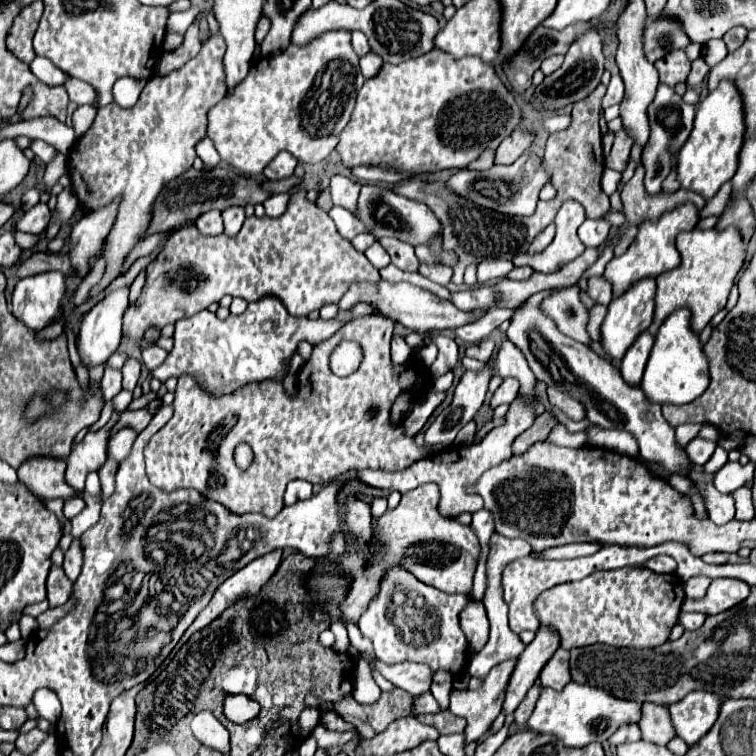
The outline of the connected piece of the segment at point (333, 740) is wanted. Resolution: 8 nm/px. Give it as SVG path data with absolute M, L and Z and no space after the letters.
M318 725L312 735L316 737L317 745L319 748L326 749L332 746L342 746L347 742L354 739L358 734L357 732L338 732L338 731L329 731L322 725Z

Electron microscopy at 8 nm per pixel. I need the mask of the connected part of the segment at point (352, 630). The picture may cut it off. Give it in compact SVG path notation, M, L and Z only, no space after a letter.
M344 621L348 631L350 644L358 651L367 653L370 657L375 657L373 645L370 639L364 637L356 624Z

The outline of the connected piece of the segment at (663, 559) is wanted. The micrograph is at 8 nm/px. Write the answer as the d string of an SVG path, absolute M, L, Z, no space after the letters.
M658 555L658 557L650 559L650 561L646 561L644 565L648 569L652 567L654 571L660 571L660 573L674 573L676 571L676 561L672 557L668 557L668 555Z

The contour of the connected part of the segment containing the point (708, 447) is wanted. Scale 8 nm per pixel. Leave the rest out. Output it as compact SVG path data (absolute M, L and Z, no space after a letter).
M700 437L692 439L686 445L686 453L688 453L690 461L694 461L698 465L704 465L712 457L714 449L716 449L716 443L714 441L706 441L706 439L700 439Z

